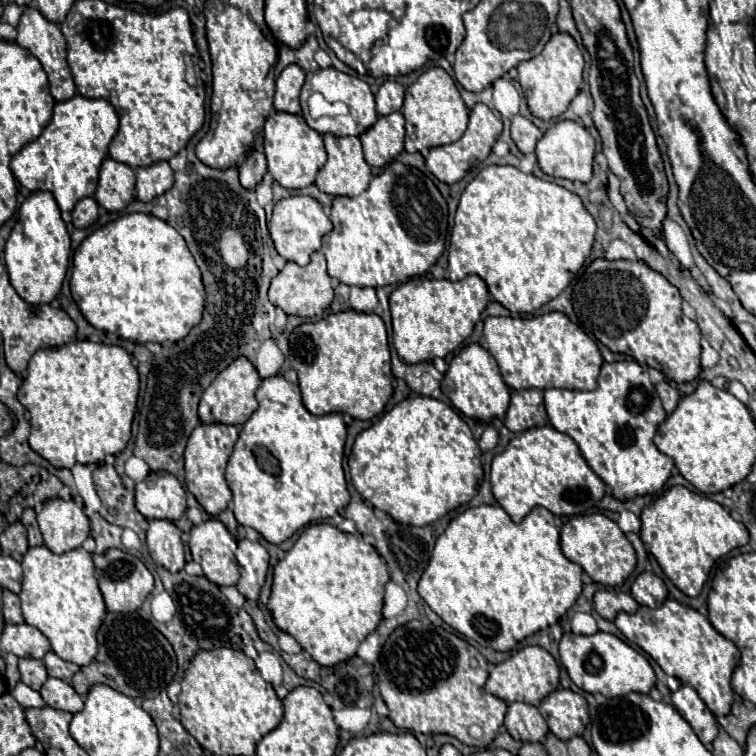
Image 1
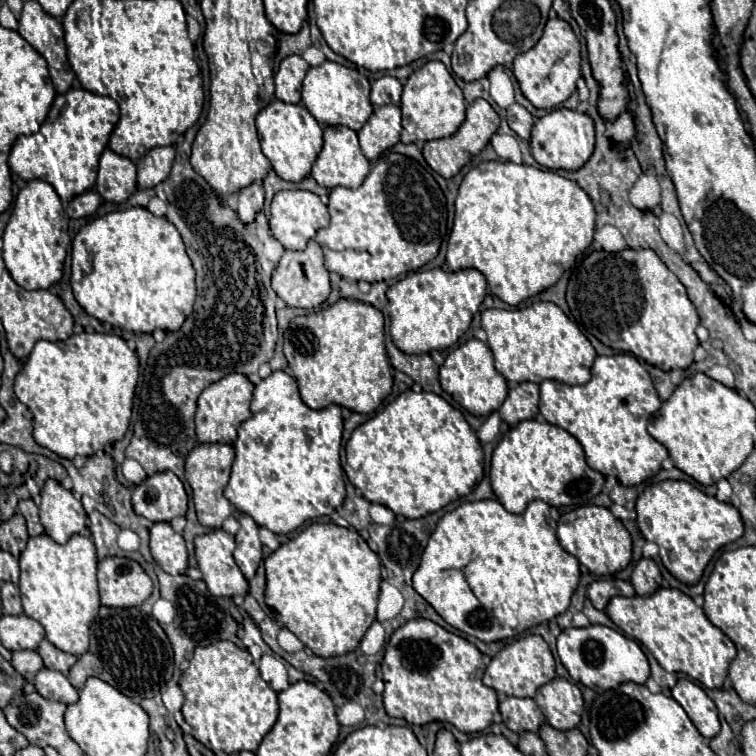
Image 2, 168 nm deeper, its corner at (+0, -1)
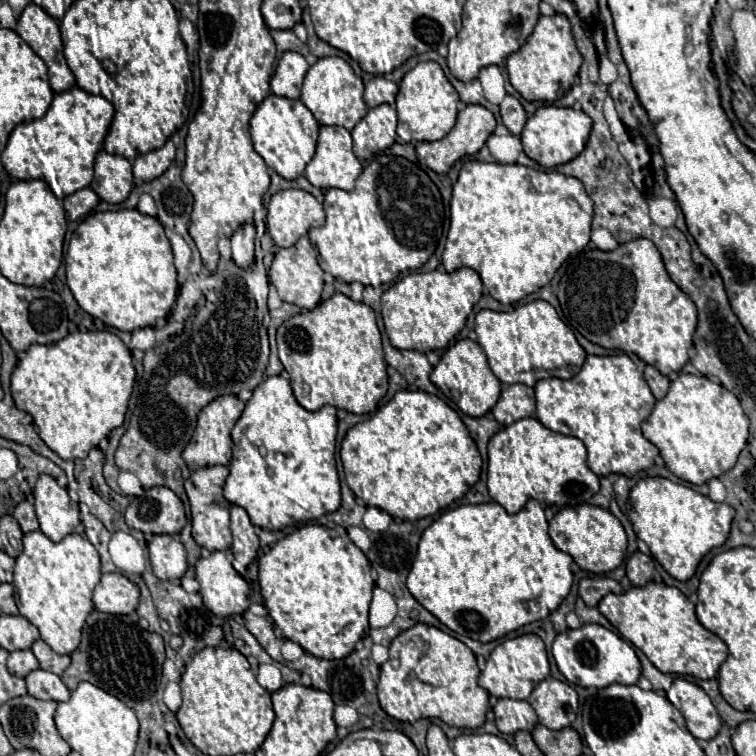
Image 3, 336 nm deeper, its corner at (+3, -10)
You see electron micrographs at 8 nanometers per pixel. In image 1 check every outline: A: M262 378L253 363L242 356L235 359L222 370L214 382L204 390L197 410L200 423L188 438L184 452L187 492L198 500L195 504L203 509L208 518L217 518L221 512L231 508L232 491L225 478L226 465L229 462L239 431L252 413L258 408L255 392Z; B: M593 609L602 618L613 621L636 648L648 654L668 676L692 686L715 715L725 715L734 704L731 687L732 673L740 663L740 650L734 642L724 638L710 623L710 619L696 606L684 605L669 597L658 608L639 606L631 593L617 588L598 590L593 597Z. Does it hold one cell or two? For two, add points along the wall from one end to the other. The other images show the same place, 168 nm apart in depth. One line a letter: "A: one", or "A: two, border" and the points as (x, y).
A: two, border (201, 423), (222, 422), (240, 427)
B: two, border (639, 606), (632, 613), (620, 611), (613, 621)

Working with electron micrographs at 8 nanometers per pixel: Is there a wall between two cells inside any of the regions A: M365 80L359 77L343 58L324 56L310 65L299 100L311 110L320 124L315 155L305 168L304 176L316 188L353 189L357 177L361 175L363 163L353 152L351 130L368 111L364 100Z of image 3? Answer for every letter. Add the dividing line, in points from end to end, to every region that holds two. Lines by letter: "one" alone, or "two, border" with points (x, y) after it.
A: two, border (320, 125), (342, 125), (350, 131)

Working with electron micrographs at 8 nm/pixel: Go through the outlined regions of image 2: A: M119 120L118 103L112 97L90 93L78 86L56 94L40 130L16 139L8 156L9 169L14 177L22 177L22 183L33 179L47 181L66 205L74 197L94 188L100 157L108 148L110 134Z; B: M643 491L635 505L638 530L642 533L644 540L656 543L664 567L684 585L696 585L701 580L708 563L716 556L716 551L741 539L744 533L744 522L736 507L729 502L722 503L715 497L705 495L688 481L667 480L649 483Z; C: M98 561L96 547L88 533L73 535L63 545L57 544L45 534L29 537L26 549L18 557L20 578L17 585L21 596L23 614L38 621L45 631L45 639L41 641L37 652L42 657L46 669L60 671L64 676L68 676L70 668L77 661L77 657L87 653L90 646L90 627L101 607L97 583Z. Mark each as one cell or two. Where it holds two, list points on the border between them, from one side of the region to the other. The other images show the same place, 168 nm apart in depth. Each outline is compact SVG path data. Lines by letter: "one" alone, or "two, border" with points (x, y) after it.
A: one
B: one
C: two, border (45, 639), (49, 640), (59, 650), (69, 652), (76, 657)

